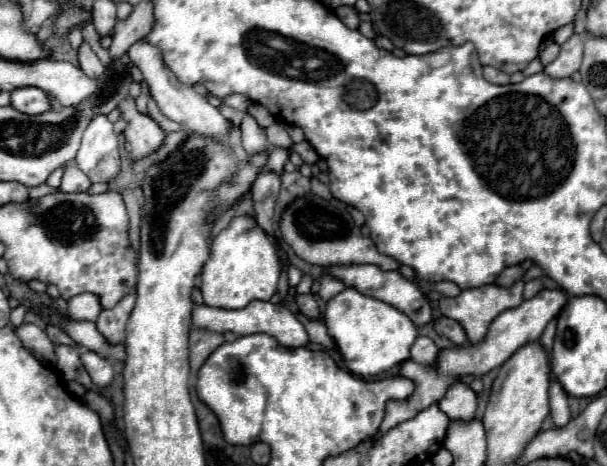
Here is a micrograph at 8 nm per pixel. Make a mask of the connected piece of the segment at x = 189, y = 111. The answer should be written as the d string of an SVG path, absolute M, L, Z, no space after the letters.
M139 40L137 44L133 44L131 48L131 62L143 72L143 78L147 80L149 84L149 90L151 90L151 96L153 100L157 102L159 110L169 118L169 120L175 120L179 124L183 124L189 132L193 134L199 134L199 136L207 136L215 142L223 142L227 136L229 136L229 126L231 122L215 108L211 106L203 96L199 96L191 86L185 86L181 84L173 72L163 64L161 60L161 52L157 52L157 48L153 48L147 40Z

